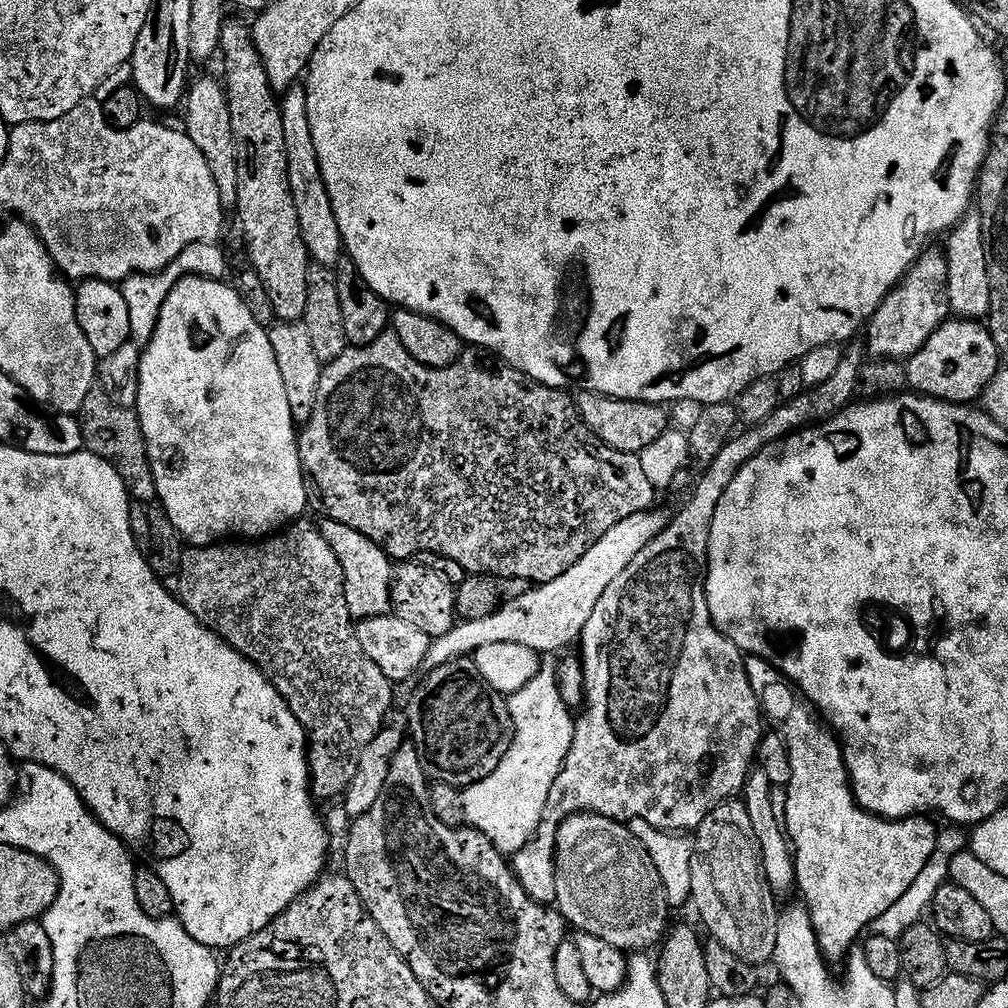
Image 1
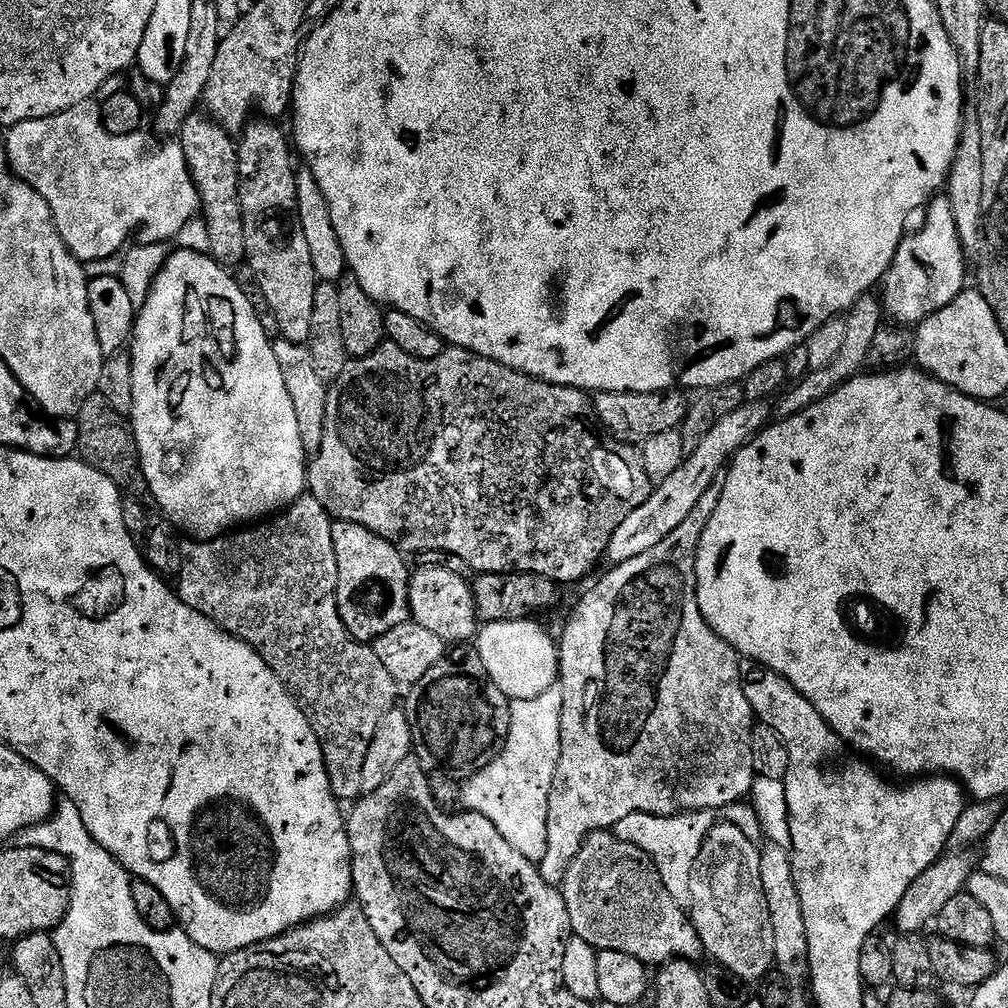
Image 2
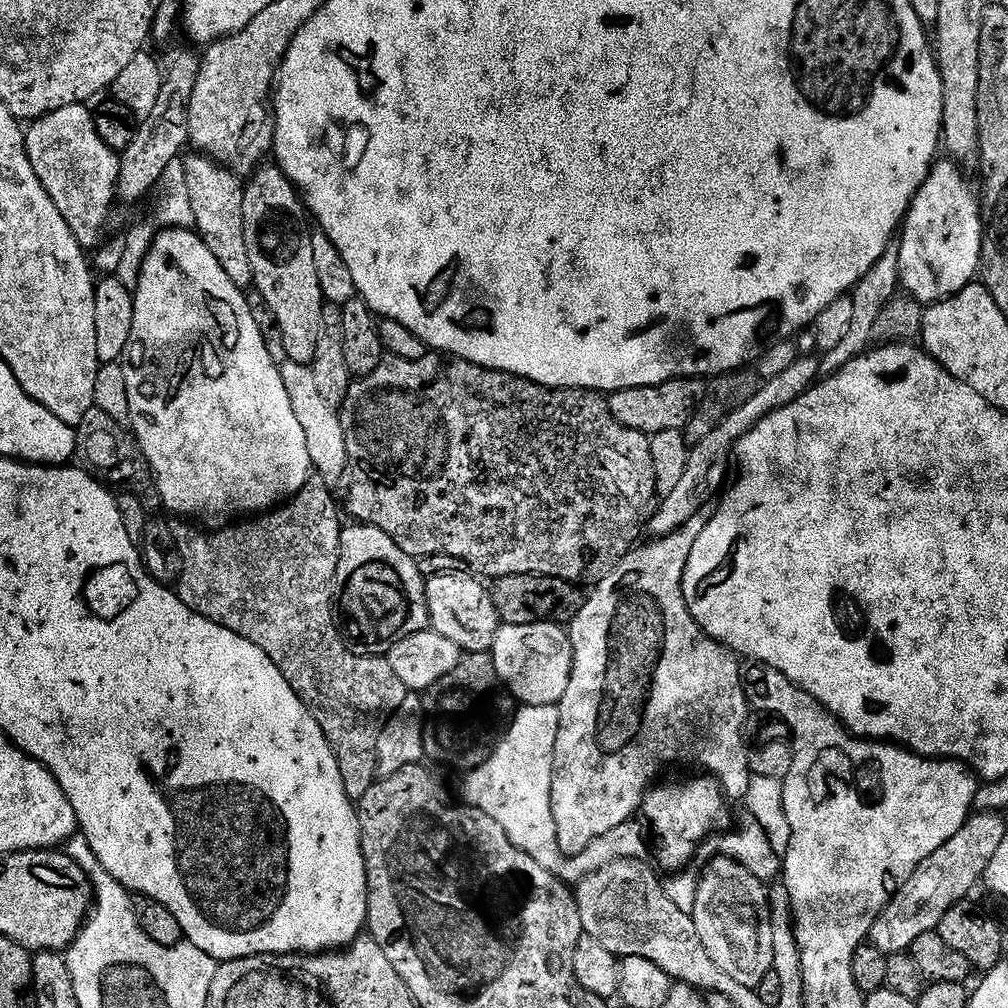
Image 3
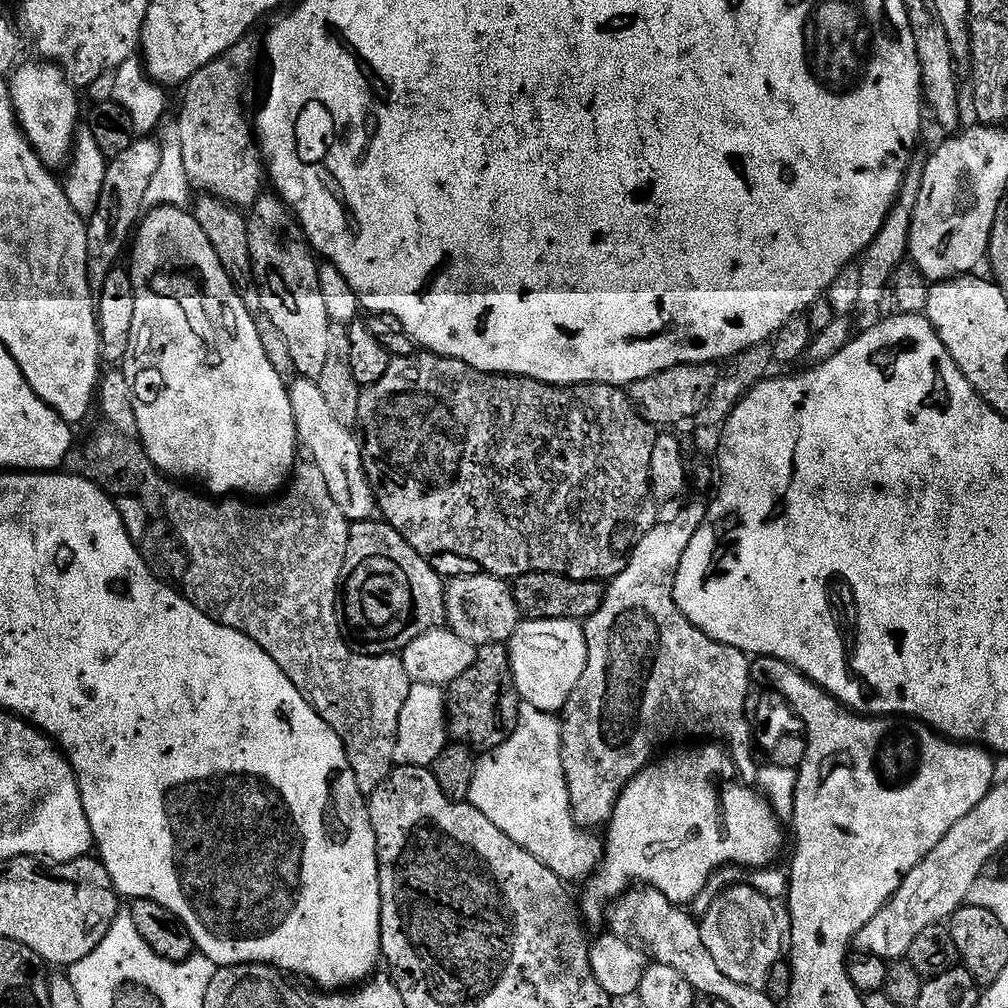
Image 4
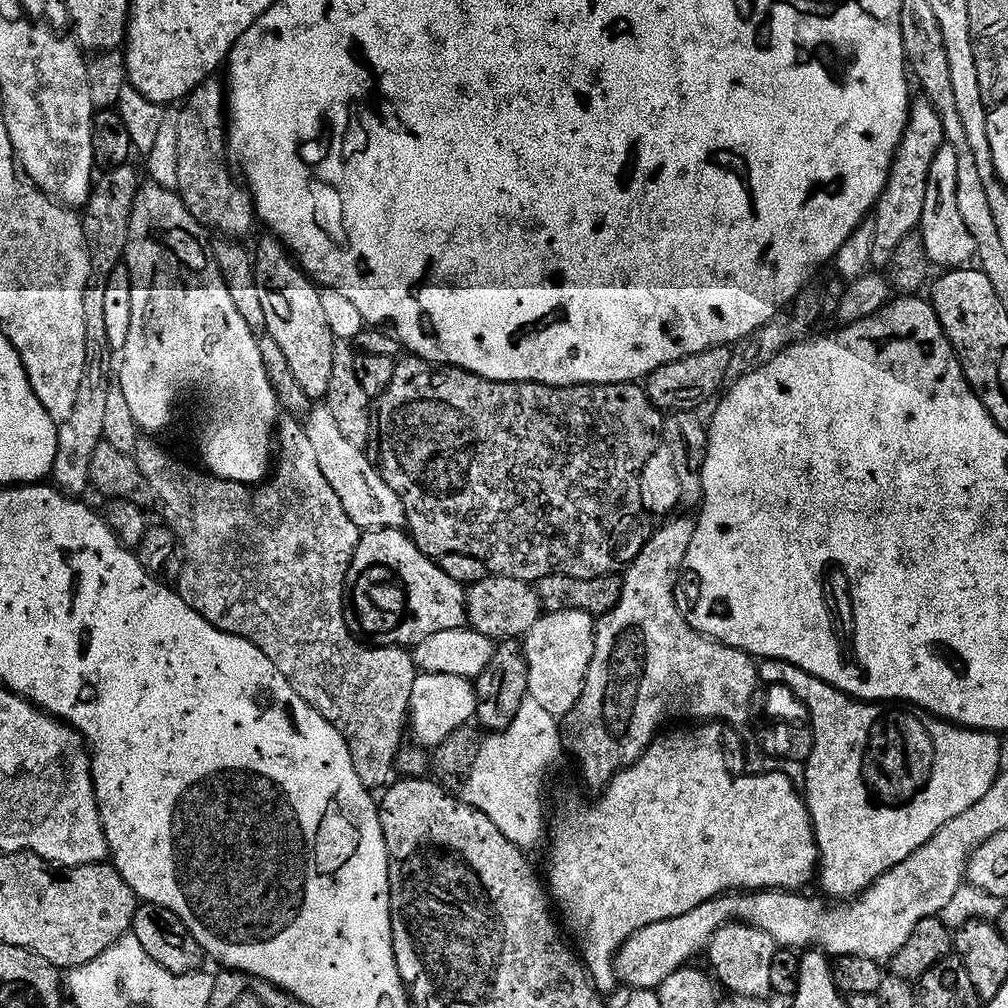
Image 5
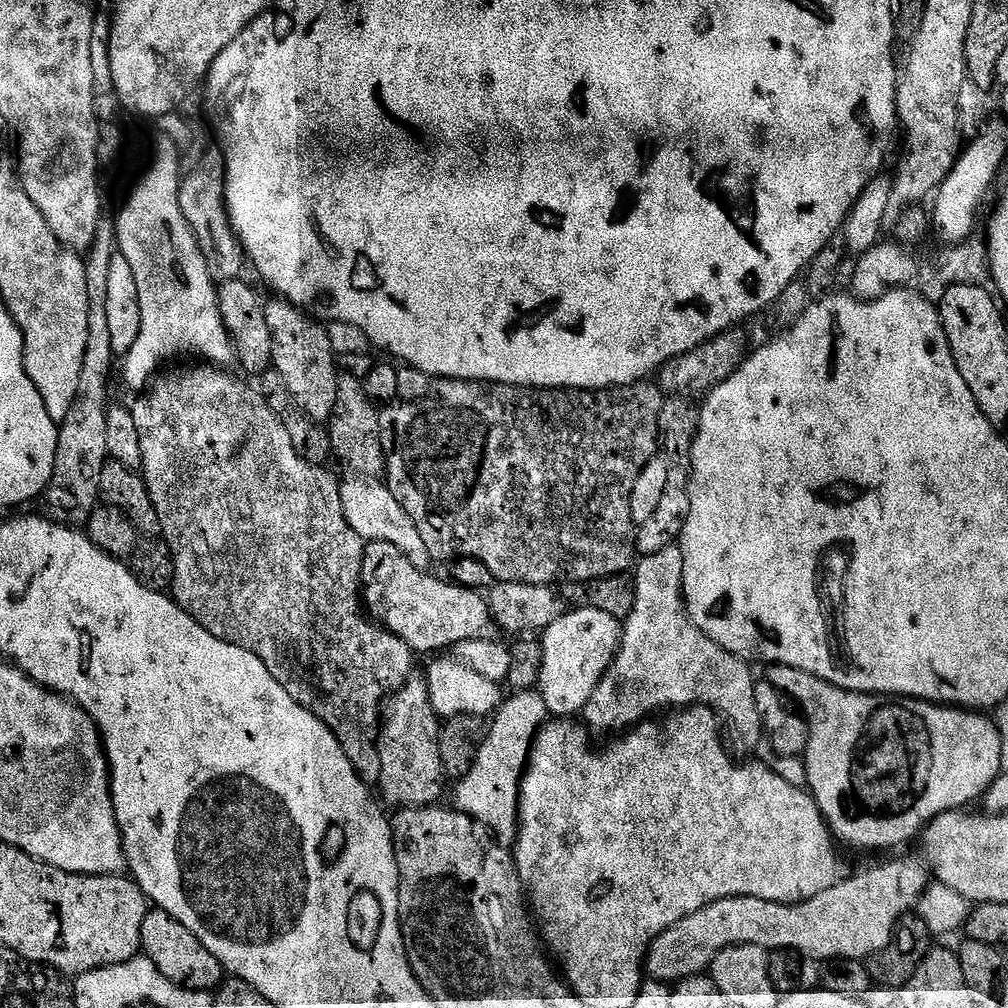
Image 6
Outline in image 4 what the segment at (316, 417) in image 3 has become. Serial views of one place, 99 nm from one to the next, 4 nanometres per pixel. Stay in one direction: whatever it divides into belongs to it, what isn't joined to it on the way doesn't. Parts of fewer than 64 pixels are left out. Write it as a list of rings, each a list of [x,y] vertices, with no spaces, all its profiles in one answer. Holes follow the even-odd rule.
[[[297,377],[289,385],[289,396],[297,439],[303,447],[305,445],[308,448],[309,457],[325,475],[330,496],[337,503],[343,516],[352,524],[373,519],[378,508],[378,498],[364,472],[363,447],[357,435],[338,422],[338,418],[331,413],[317,381]]]

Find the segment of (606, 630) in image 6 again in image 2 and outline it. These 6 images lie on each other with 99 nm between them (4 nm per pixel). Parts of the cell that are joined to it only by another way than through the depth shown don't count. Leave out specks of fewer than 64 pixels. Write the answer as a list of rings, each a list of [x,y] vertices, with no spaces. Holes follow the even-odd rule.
[[[535,619],[507,620],[506,622],[487,622],[479,629],[474,641],[476,653],[482,658],[482,666],[486,666],[486,674],[508,696],[509,701],[538,698],[538,694],[546,694],[546,690],[557,687],[560,678],[560,649],[554,636],[544,628],[536,625]]]

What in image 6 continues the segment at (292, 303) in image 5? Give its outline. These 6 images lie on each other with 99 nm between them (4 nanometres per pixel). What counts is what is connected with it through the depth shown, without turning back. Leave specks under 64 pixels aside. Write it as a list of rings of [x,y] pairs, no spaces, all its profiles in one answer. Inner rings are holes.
[[[269,299],[264,313],[274,342],[272,368],[282,374],[282,382],[293,404],[312,420],[331,421],[334,402],[338,400],[338,369],[337,355],[330,346],[327,327],[288,300]]]

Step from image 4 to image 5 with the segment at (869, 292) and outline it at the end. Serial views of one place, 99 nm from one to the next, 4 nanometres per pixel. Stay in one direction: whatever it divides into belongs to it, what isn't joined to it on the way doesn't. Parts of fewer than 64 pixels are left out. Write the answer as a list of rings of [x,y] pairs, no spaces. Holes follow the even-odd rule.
[[[913,99],[908,109],[908,124],[904,128],[904,136],[896,147],[896,157],[888,181],[879,202],[876,203],[874,219],[871,221],[874,226],[872,263],[877,269],[887,269],[892,263],[894,250],[898,250],[902,238],[919,229],[922,210],[926,210],[926,190],[933,183],[932,167],[936,164],[936,155],[939,154],[940,147],[943,149],[945,144],[942,118],[938,118],[934,106],[928,99]]]

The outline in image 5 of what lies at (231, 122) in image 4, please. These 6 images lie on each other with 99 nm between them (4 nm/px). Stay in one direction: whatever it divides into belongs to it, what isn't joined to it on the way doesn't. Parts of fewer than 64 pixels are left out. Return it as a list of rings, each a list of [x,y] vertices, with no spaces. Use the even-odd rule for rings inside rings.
[[[209,78],[183,101],[184,109],[179,109],[178,182],[175,191],[205,229],[212,231],[213,228],[224,238],[244,238],[258,217],[251,192],[238,179],[230,163],[230,148],[226,143],[226,92],[222,84],[221,88],[216,78]]]

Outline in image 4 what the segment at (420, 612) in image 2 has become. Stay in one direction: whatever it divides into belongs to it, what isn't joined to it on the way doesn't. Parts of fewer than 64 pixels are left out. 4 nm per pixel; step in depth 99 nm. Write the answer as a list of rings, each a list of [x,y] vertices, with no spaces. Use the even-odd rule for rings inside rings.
[[[480,571],[473,576],[463,576],[447,581],[444,589],[446,624],[458,638],[477,646],[482,644],[507,645],[516,627],[522,622],[520,607],[512,593],[512,584],[499,576]]]

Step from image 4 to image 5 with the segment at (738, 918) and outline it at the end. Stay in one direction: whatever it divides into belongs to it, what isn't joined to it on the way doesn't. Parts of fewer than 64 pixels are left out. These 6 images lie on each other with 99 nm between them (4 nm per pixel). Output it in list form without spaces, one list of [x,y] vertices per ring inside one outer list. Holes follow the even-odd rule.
[[[727,924],[708,944],[706,960],[712,963],[710,972],[721,985],[729,988],[731,995],[745,1000],[768,1000],[773,995],[770,986],[770,962],[774,962],[774,954],[778,945],[770,934],[758,930],[749,924]]]

